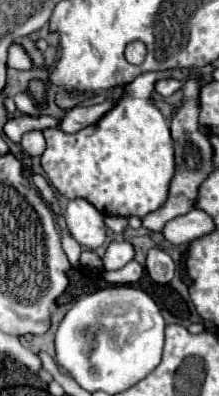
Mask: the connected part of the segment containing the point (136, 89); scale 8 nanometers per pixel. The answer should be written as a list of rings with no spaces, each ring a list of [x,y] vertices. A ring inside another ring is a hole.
[[[186,70],[146,72],[126,86],[126,94],[98,124],[76,134],[64,133],[60,128],[43,130],[46,150],[40,156],[40,164],[54,190],[70,200],[84,198],[92,202],[104,216],[144,218],[162,208],[176,164],[168,120],[150,102],[150,94],[158,80],[175,78],[184,82],[187,76]]]

